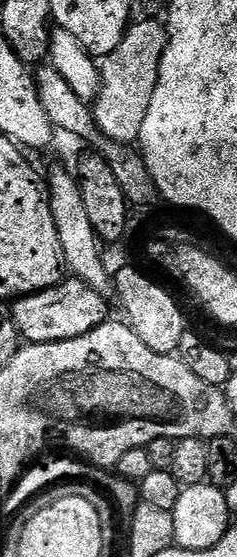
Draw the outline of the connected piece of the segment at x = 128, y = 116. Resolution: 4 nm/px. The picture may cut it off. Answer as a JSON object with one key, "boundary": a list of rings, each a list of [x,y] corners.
{"boundary":[[[144,19],[141,23],[133,22],[129,26],[128,32],[124,35],[124,40],[118,45],[118,49],[114,49],[114,53],[107,56],[102,63],[102,86],[94,100],[94,114],[96,117],[96,123],[102,129],[102,133],[106,137],[110,137],[114,141],[119,143],[126,143],[129,145],[135,144],[140,138],[142,133],[142,121],[146,121],[146,113],[150,113],[150,101],[154,97],[154,89],[158,85],[158,77],[160,76],[160,66],[162,65],[162,57],[164,56],[164,50],[168,44],[168,29],[163,22],[155,23],[152,19]]]}

